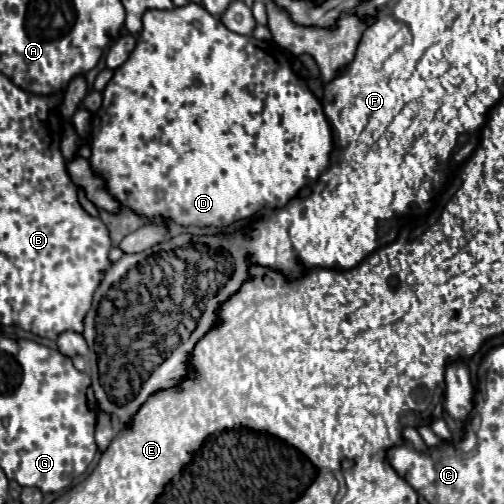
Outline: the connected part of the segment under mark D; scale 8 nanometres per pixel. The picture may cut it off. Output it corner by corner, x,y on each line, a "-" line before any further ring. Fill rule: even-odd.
189,2
187,6
173,8
173,10
147,10
145,16
143,16
143,30
141,30
141,34
139,34
139,38
137,38
137,46
135,46
135,50
131,52
129,60
127,60
123,66
119,66
119,68
115,70
115,76
113,76
113,78
109,80
109,84
105,86
105,90
103,90
103,104
101,104
99,112
95,114
95,122
91,122
91,158
89,158
89,164
93,166
93,172
95,172
97,176
103,178
105,188
109,190
109,194
113,194
113,198
117,198
117,202
119,202
121,206
127,206
127,208
131,208
135,214
141,214
141,216
147,216
147,218
159,216
159,218
163,218
163,220
173,220
173,222
179,224
179,226
199,226
199,228
201,228
201,226
217,226
217,228
221,228
221,226
229,226
229,224
233,224
233,222
237,222
237,220
251,218
253,214
257,214
257,210
273,208
273,206
285,206
285,202
289,202
289,198
295,198
295,194
297,194
303,186
317,182
317,178
327,170
327,166
329,166
329,154
333,152
333,130
331,130
331,126
329,126
329,122
327,122
327,118
325,118
323,106
321,106
319,98
313,94
313,90
309,88
309,82
303,80
303,78
291,68
291,64
293,64
293,56
287,54
285,50
281,50
281,46
277,46
275,42
261,42
261,40
255,40
253,36
235,34
235,32
227,30
227,28
225,28
215,16
211,16
203,6
199,6
199,4
195,4
195,2

